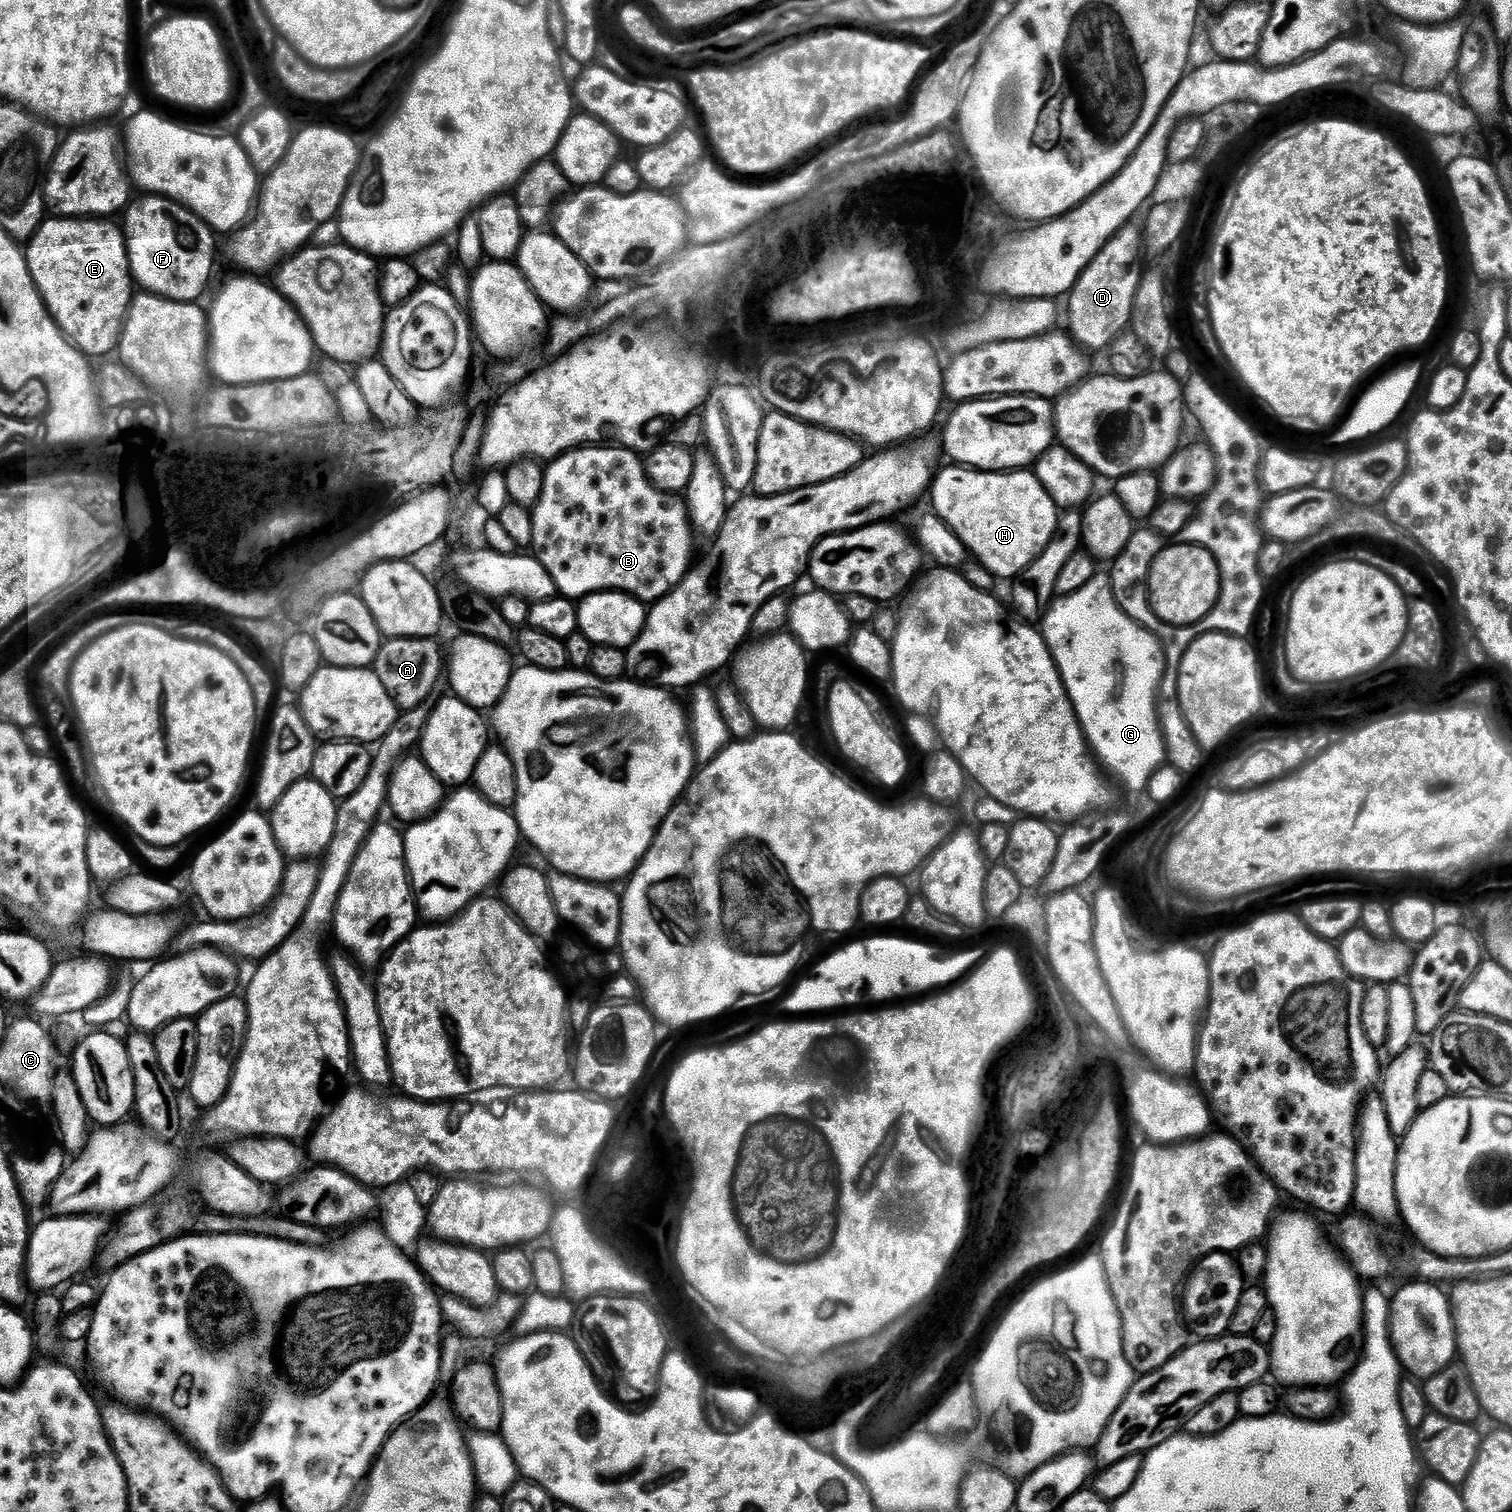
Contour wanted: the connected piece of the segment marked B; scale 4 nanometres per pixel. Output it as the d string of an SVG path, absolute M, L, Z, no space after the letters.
M600 446L574 448L547 465L540 501L532 512L534 555L554 578L561 596L583 598L596 592L627 592L637 600L655 602L680 585L693 563L694 529L689 508L679 495L655 488L648 479L645 461L630 449L596 447Z

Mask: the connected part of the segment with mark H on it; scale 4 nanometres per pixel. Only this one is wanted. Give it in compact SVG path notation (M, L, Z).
M947 467L939 469L932 481L935 514L993 576L1019 576L1056 534L1058 509L1050 494L1028 470L981 472L979 468Z

